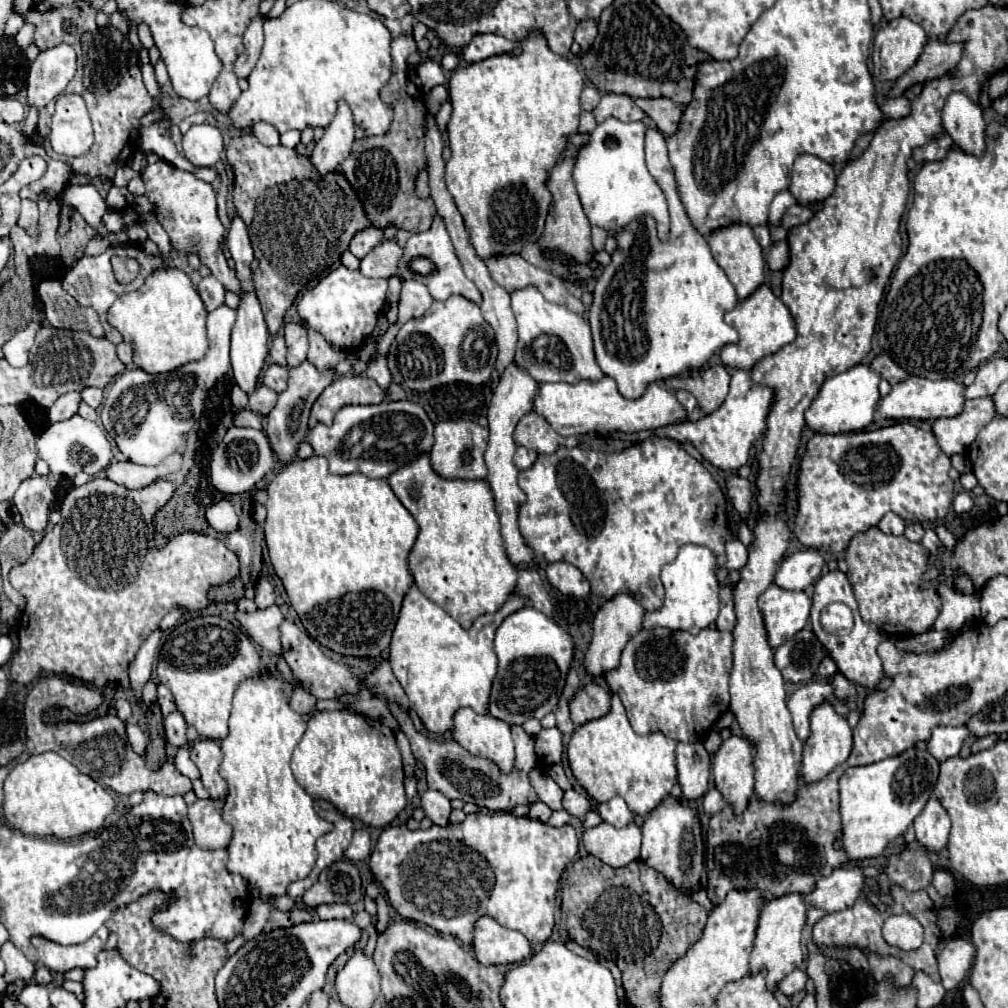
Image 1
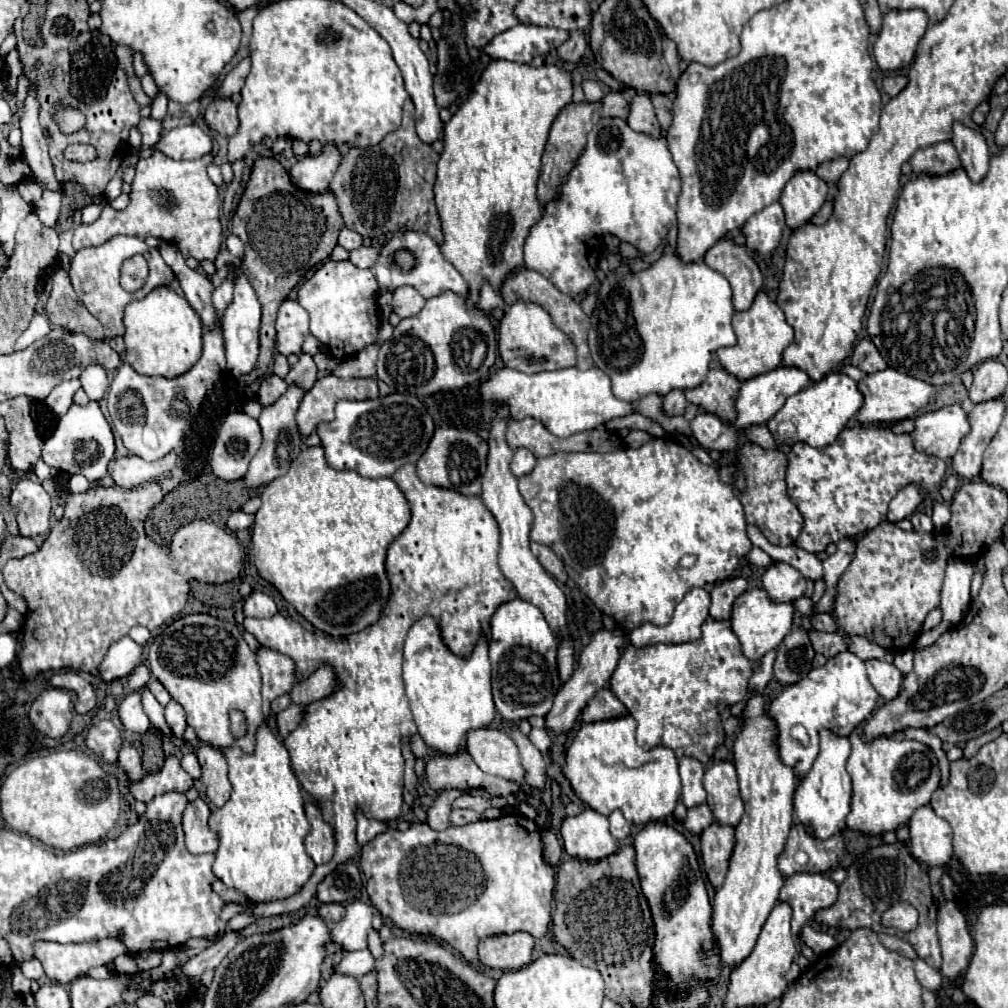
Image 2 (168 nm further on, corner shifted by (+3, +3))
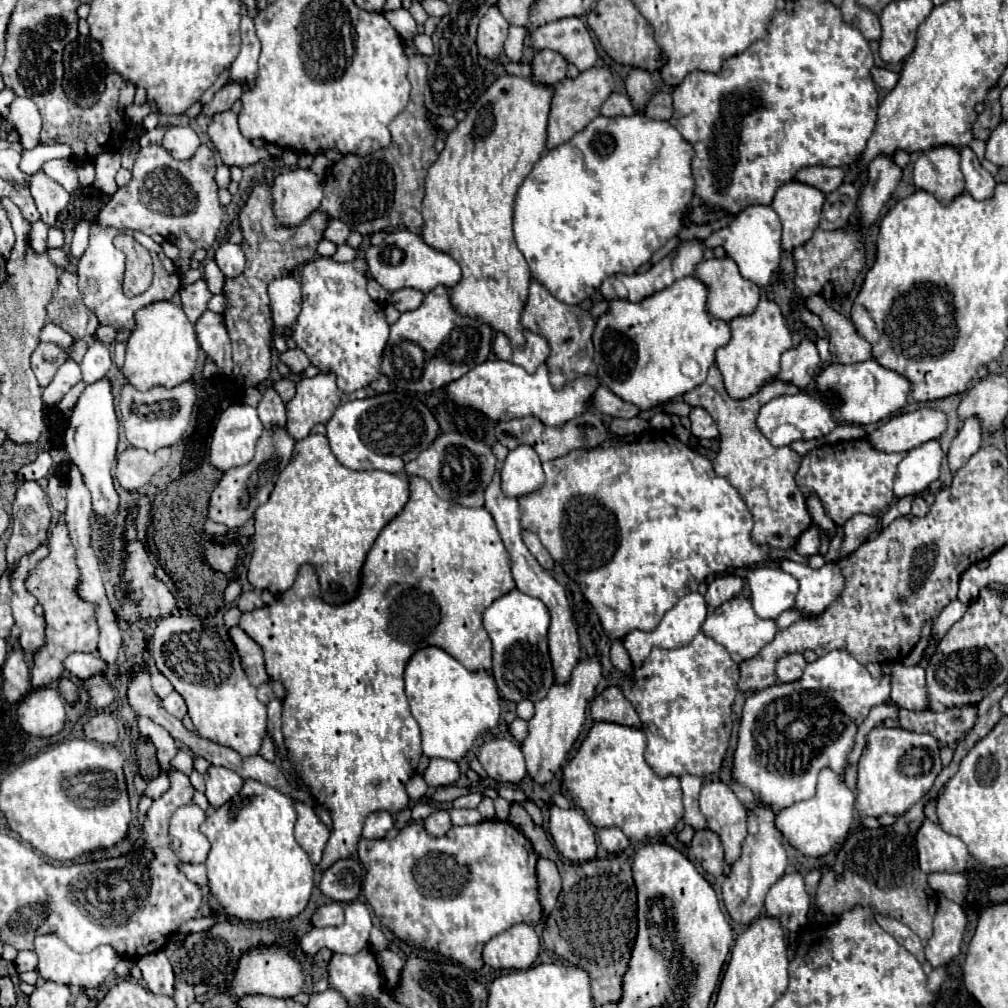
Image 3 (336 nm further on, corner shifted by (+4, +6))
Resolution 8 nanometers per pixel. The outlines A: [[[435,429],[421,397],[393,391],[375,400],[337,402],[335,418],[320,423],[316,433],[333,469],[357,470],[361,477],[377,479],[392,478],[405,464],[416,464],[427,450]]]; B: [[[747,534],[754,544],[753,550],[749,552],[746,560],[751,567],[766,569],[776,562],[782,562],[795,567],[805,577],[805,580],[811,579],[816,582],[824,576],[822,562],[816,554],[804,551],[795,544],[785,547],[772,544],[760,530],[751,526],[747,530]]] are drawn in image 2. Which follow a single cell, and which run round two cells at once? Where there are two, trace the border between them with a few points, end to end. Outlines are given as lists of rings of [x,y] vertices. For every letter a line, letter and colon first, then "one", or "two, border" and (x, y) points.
A: one
B: two, border (754, 546), (759, 546), (776, 561)

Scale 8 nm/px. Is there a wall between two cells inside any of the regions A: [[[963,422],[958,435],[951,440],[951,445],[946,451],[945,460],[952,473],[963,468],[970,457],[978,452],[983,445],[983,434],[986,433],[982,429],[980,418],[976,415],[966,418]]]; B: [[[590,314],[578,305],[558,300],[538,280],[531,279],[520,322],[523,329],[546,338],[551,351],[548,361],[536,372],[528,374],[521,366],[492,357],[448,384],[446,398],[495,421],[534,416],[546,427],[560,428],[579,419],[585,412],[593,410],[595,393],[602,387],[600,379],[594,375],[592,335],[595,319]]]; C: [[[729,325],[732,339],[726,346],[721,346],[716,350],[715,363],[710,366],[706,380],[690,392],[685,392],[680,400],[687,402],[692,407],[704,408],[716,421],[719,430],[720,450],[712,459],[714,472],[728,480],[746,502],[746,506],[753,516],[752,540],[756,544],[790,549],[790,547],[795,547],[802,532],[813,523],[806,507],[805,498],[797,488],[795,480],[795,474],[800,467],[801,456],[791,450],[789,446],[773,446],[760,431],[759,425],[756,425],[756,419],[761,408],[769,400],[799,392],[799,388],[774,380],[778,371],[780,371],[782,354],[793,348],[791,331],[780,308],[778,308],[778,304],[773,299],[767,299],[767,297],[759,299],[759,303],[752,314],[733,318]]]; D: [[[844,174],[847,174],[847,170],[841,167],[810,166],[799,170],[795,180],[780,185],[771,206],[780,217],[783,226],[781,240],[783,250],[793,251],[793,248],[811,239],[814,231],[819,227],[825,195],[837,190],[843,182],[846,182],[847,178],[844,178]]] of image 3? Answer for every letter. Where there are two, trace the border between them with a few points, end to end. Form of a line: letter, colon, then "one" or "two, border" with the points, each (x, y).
A: one
B: two, border (544, 363), (549, 369), (550, 382), (557, 388), (569, 379), (591, 371), (593, 372)
C: two, border (714, 363), (721, 373), (725, 390), (734, 398), (747, 396), (773, 380)
D: two, border (795, 179), (817, 187), (824, 195)

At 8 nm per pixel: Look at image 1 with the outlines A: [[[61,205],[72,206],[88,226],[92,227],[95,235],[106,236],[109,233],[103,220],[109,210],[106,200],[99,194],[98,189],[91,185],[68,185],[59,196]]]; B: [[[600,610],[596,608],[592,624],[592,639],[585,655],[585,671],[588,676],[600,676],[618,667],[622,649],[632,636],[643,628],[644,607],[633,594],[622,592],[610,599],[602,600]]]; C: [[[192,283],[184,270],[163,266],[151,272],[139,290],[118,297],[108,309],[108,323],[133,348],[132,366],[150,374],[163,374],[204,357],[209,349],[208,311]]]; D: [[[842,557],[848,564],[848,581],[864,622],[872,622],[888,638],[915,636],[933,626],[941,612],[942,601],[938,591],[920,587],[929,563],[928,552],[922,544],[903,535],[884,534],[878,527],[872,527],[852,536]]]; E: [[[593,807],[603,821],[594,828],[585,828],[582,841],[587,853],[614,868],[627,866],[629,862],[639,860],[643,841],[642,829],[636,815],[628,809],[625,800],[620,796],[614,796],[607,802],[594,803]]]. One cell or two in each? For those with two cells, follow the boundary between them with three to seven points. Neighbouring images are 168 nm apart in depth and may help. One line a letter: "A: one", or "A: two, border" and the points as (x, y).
A: one
B: one
C: one
D: one
E: two, border (636, 820), (631, 820), (621, 827), (615, 827), (610, 823), (602, 821)

